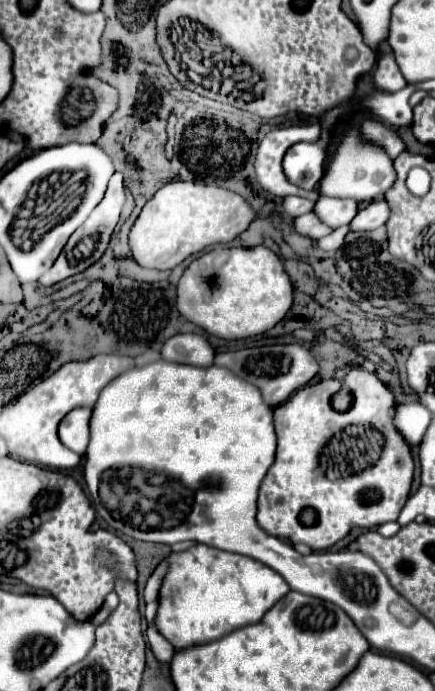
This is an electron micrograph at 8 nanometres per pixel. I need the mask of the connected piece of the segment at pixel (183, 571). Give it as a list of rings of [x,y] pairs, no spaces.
[[[205,544],[171,554],[167,560],[169,572],[159,592],[155,626],[177,650],[217,640],[241,626],[259,622],[265,610],[291,590],[285,578],[263,562]]]

